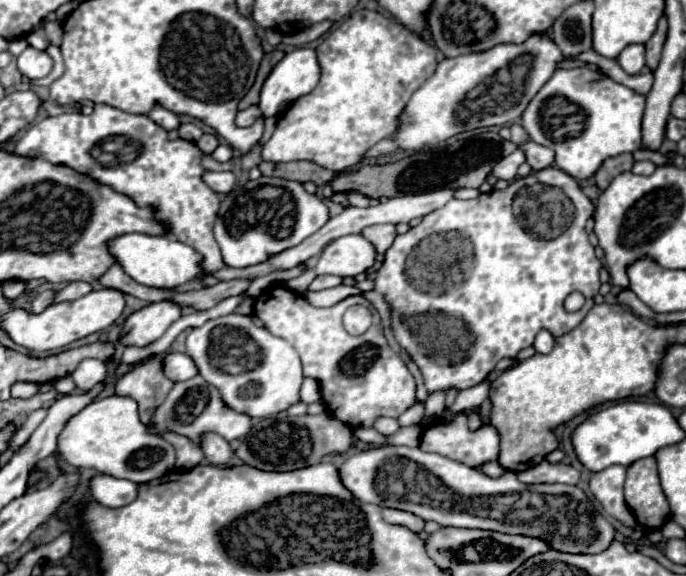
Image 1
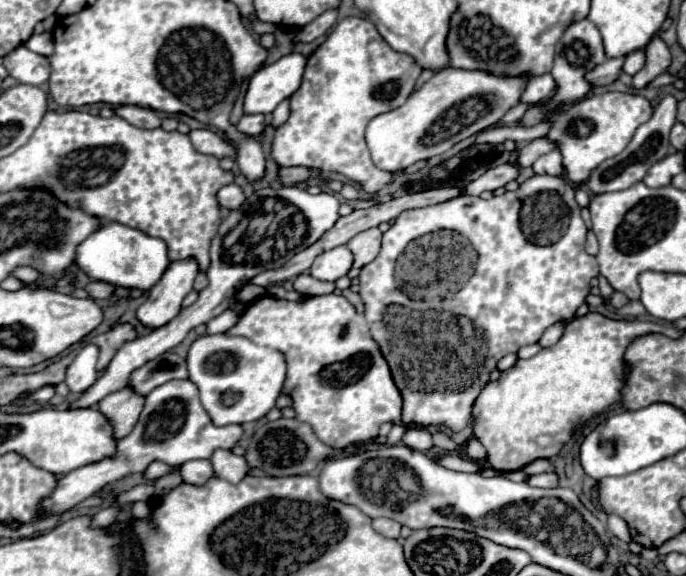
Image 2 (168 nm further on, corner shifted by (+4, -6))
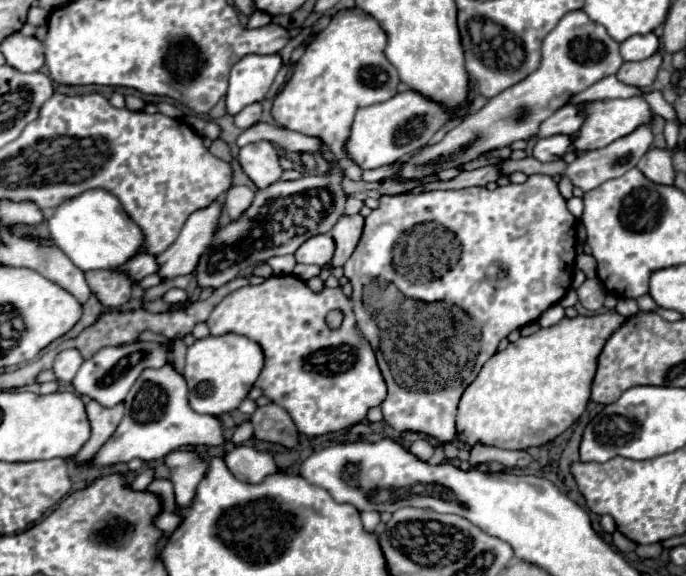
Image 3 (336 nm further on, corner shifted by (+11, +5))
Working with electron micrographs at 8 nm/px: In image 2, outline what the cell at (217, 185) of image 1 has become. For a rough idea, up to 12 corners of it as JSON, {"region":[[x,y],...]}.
{"region":[[235,183],[217,193],[221,207],[241,209],[245,203],[241,187]]}

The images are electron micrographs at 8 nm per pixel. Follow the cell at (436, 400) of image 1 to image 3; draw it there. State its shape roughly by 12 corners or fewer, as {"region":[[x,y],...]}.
{"region":[[422,438],[410,446],[410,452],[420,460],[430,460],[434,446],[428,438]]}

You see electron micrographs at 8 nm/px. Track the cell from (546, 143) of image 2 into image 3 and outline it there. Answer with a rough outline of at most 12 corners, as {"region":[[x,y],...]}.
{"region":[[562,106],[544,124],[538,138],[576,136],[580,106]]}

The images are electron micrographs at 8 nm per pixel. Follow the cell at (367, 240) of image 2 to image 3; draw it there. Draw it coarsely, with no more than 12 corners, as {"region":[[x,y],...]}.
{"region":[[360,214],[342,216],[332,228],[334,266],[354,252],[364,230]]}

